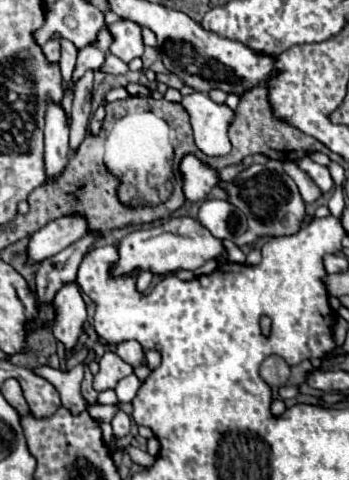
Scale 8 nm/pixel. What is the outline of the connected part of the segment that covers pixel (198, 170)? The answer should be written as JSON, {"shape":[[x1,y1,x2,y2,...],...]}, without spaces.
{"shape":[[187,155,181,165,181,175,183,175,183,191,187,201,199,201,209,195,209,191,219,183,219,175,215,169,203,165,199,159,193,155]]}

